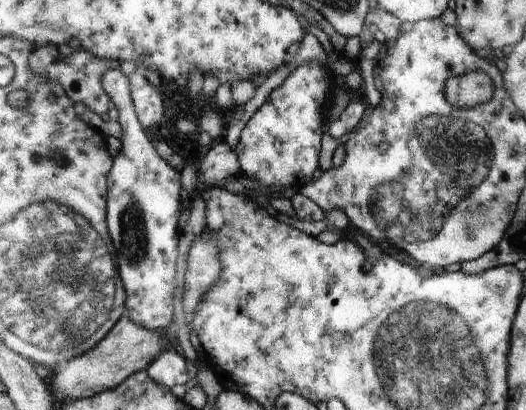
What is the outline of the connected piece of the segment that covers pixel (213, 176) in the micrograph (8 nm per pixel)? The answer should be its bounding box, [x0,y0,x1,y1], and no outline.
[200,139,241,187]

